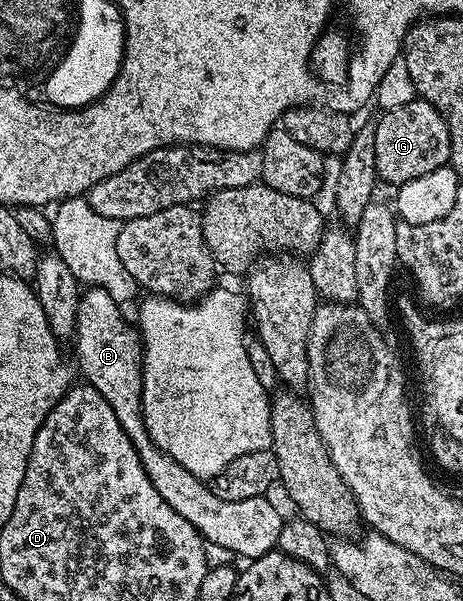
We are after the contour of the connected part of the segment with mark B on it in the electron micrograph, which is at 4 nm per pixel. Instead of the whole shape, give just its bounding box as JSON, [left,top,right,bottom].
[76,287,284,561]

